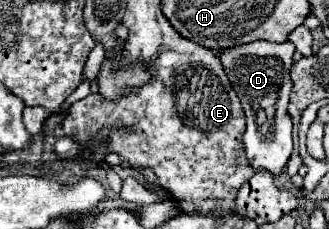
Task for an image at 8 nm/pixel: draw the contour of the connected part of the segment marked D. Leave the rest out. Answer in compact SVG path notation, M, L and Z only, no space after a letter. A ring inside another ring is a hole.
M254 40L250 44L234 46L220 50L218 58L230 78L238 98L242 100L242 108L246 112L248 128L244 134L244 148L250 164L256 170L264 168L278 176L292 152L292 118L288 114L288 96L292 90L290 66L292 66L294 44L286 42L268 42Z

